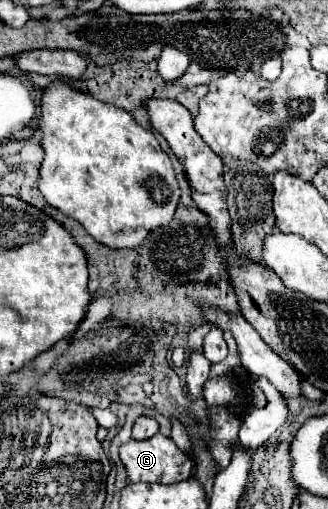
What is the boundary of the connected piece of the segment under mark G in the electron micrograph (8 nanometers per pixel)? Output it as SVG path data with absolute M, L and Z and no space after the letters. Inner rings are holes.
M156 434L148 440L130 440L120 446L120 460L126 468L130 482L158 482L172 484L172 480L186 480L192 476L194 460L182 452L172 438Z

